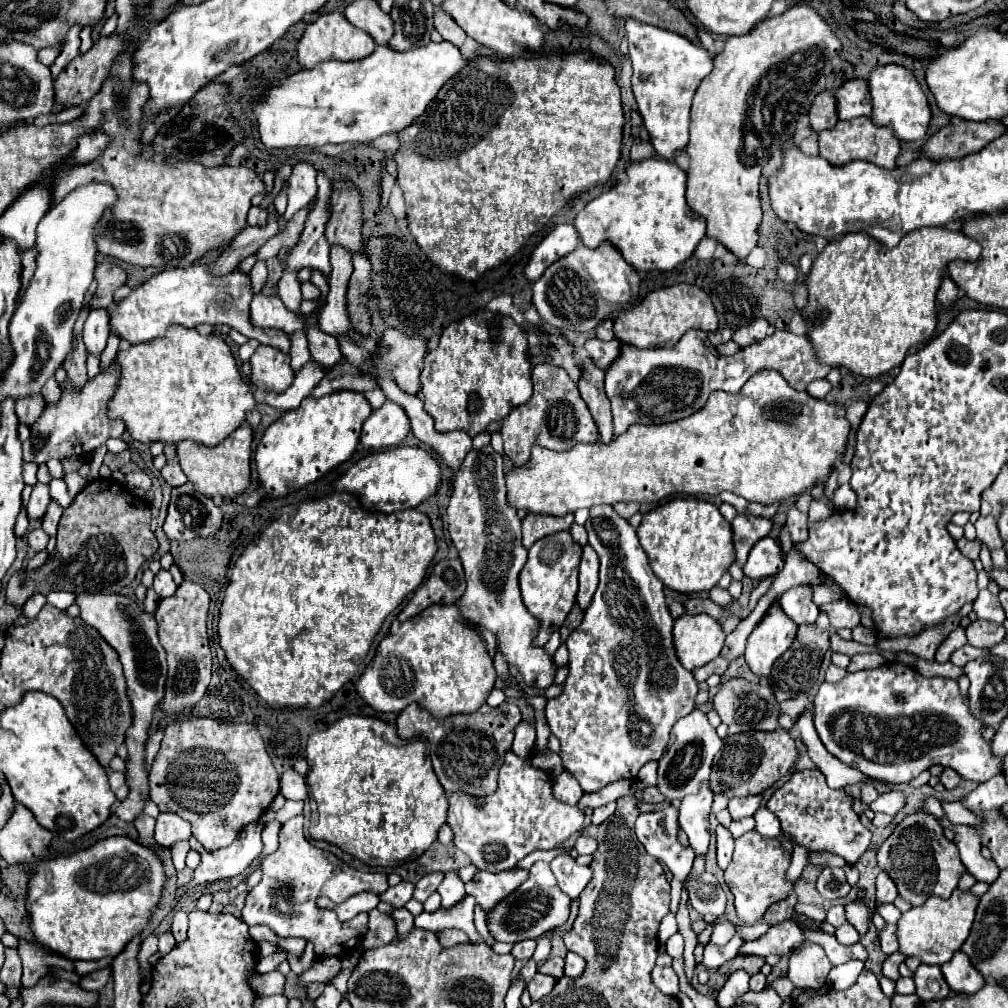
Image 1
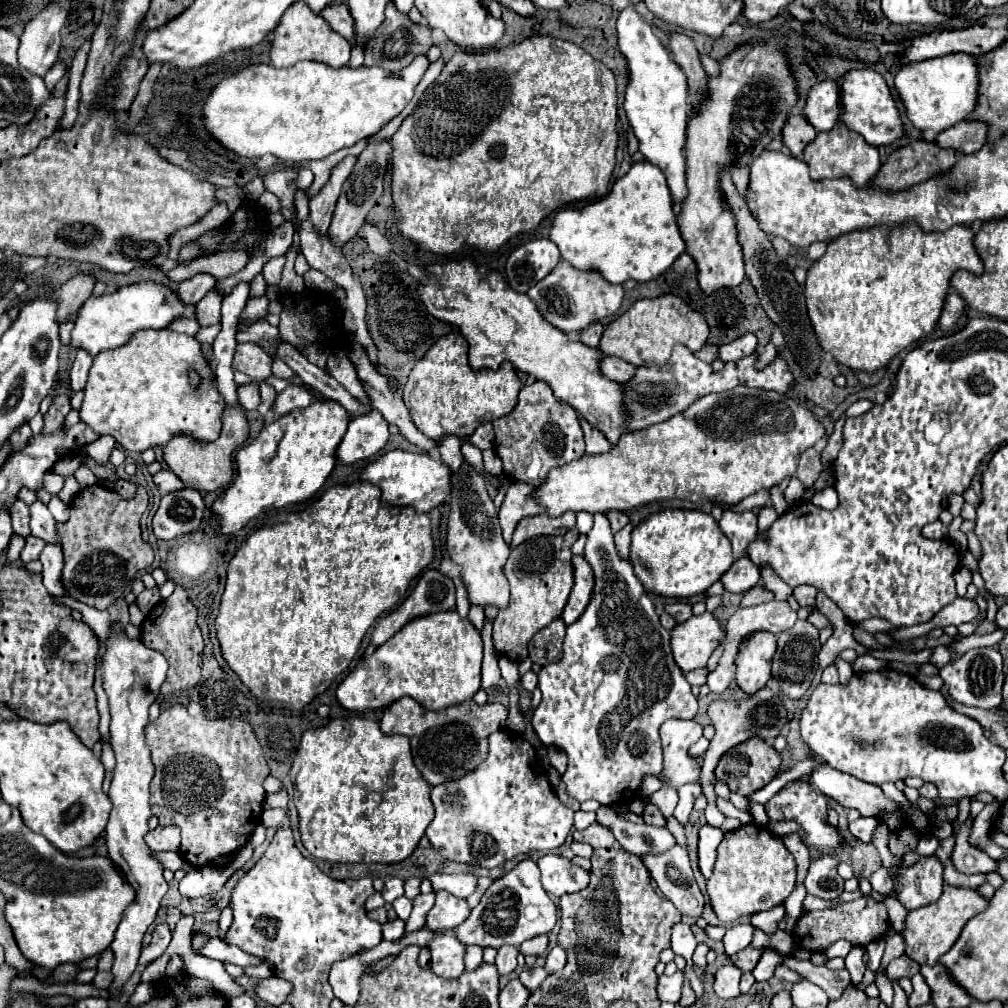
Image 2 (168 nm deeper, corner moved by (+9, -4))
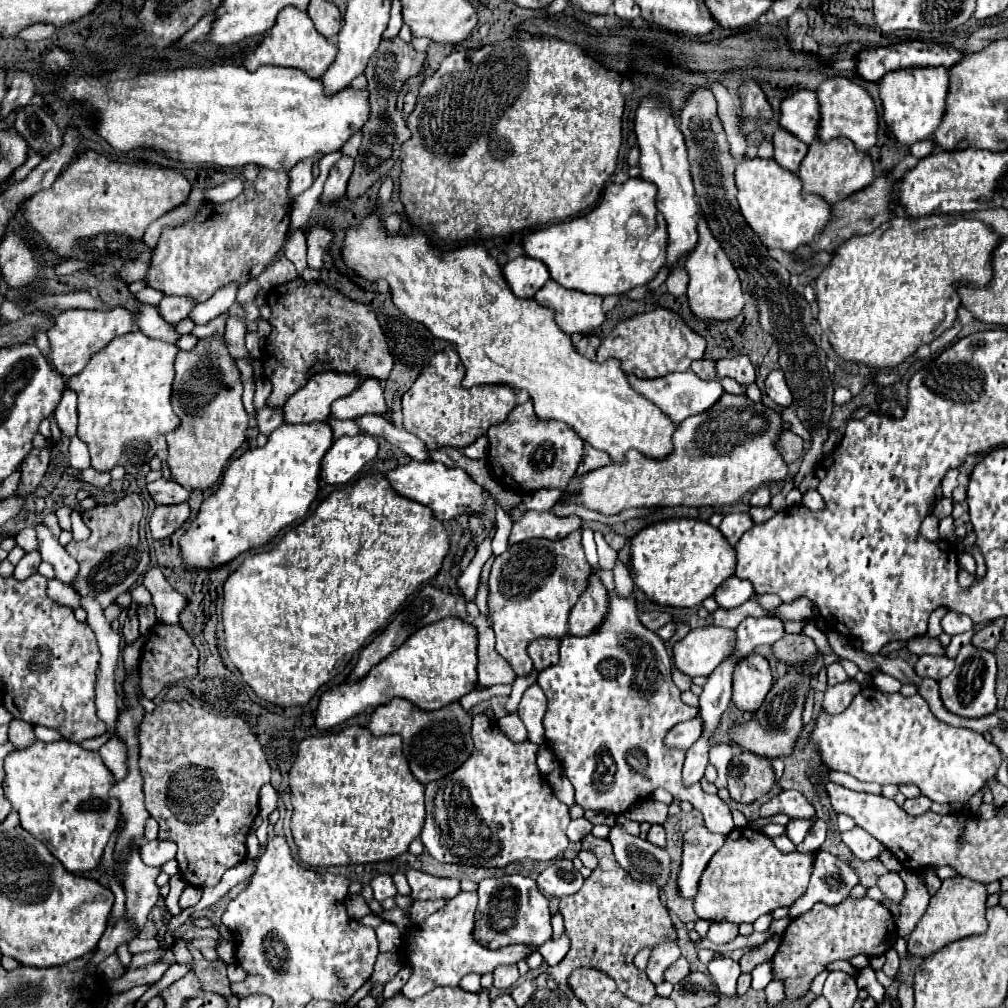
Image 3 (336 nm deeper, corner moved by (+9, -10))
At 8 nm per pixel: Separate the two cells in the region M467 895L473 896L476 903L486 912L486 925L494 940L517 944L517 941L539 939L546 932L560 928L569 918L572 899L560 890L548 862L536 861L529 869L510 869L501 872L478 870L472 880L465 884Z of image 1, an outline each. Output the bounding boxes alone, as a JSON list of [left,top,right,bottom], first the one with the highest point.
[[486,861,572,944],[465,869,528,912]]

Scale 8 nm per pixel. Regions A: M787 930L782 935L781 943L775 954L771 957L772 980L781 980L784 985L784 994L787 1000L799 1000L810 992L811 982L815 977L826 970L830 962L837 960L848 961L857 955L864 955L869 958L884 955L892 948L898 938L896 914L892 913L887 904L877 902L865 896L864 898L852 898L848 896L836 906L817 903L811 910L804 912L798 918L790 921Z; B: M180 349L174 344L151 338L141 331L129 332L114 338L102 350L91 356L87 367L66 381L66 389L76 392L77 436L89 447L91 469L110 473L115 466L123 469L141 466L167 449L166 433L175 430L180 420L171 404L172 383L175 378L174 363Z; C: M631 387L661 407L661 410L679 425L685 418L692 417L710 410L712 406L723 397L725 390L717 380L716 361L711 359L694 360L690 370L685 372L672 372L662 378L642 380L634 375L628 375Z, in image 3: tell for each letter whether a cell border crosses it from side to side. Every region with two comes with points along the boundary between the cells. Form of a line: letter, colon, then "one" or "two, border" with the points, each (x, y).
A: one
B: one
C: two, border (690, 368), (703, 379), (716, 379)

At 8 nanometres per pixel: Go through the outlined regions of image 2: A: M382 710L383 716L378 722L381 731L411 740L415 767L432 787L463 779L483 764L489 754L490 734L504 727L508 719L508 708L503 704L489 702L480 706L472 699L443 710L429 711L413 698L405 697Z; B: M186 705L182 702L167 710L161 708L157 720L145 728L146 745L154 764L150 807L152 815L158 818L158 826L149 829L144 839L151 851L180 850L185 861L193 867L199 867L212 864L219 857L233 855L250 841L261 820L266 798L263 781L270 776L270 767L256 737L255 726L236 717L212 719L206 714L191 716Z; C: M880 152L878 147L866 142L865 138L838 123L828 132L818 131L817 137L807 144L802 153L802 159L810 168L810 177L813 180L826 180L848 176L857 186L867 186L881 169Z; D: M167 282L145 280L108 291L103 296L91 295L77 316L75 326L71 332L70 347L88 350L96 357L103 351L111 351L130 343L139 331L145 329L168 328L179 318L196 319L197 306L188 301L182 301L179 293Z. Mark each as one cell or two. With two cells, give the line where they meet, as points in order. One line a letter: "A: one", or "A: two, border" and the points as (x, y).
A: one
B: two, border (158, 825), (173, 824), (179, 829), (180, 849)
C: one
D: one

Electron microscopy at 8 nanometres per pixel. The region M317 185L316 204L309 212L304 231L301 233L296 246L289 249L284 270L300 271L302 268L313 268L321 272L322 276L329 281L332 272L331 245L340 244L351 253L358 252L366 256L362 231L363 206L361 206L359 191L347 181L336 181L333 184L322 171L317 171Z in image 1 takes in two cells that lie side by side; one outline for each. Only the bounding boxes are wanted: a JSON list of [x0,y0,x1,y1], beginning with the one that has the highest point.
[[284,171,334,281],[325,181,366,256]]

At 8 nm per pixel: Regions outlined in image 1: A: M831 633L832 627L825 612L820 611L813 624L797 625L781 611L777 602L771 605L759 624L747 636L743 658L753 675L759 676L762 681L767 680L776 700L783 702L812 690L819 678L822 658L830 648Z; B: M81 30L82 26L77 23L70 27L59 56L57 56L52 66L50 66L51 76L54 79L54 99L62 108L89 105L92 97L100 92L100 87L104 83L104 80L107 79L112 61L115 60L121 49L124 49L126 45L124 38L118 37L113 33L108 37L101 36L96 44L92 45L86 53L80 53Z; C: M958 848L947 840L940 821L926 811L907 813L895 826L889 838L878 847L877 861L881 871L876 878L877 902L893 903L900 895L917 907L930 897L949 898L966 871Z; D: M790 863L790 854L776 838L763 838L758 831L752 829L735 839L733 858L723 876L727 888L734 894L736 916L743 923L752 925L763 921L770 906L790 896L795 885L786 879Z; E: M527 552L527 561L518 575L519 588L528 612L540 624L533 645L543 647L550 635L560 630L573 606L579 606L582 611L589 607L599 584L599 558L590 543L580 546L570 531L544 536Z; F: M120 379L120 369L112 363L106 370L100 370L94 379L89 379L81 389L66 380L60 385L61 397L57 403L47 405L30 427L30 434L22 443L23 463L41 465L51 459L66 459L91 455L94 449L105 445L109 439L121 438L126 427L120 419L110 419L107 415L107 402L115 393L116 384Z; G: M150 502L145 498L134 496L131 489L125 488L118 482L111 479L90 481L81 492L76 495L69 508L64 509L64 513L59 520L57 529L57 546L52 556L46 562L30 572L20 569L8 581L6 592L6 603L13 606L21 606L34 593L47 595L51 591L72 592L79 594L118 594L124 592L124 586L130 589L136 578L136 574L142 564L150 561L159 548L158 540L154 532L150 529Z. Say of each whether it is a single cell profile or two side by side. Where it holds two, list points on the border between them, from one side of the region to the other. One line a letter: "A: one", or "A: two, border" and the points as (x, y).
A: two, border (798, 625), (791, 644), (775, 660), (767, 680)
B: two, border (79, 53), (65, 66), (54, 79)
C: two, border (881, 871), (883, 870), (894, 882), (899, 894)
D: one
E: two, border (583, 546), (578, 565), (576, 604)
F: one
G: one

